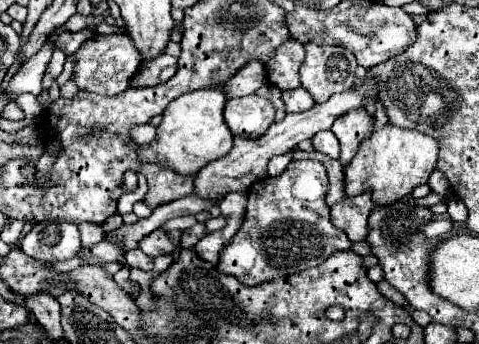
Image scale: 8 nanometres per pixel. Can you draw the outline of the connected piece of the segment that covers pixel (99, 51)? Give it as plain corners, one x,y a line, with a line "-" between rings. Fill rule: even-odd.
94,34
74,52
74,74
72,80
80,90
102,94
102,96
116,96
128,88
128,80
136,74
142,56
130,42
126,34

